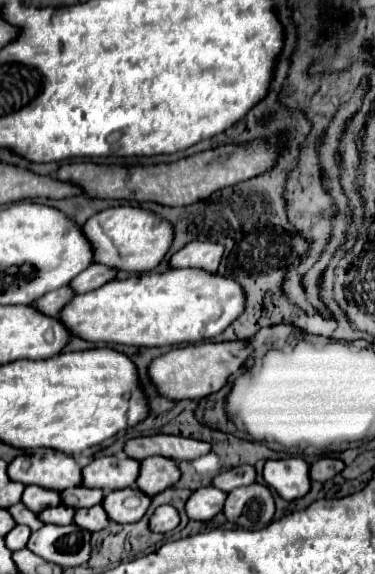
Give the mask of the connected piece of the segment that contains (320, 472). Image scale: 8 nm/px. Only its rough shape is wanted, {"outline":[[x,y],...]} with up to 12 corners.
{"outline":[[320,458],[310,464],[310,478],[326,482],[344,470],[338,458]]}

